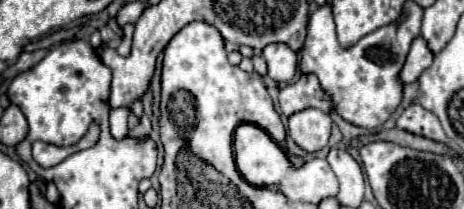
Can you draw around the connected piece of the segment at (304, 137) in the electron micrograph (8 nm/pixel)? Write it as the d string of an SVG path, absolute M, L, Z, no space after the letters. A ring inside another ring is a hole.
M303 109L289 117L289 137L307 153L323 149L331 135L331 117L321 109Z

